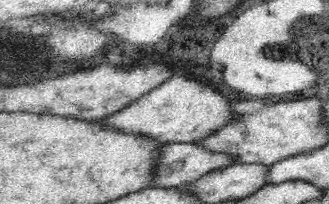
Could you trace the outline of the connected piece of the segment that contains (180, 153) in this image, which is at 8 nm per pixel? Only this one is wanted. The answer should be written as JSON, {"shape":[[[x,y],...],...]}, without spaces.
{"shape":[[[169,143],[156,168],[154,187],[177,188],[190,184],[204,174],[236,164],[237,158],[224,152],[213,152],[196,143]]]}

